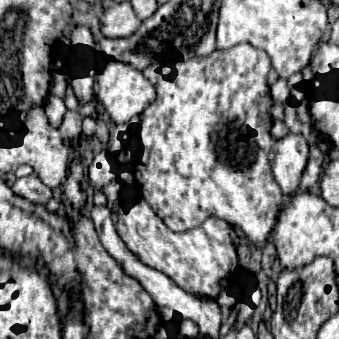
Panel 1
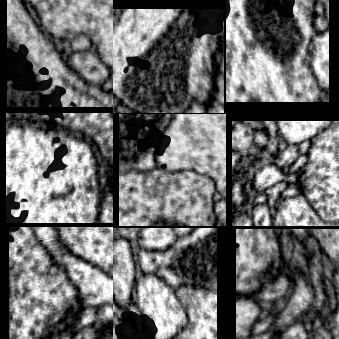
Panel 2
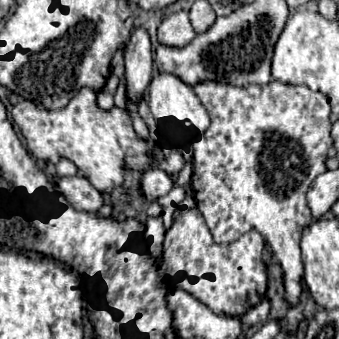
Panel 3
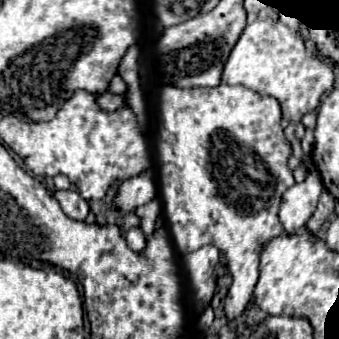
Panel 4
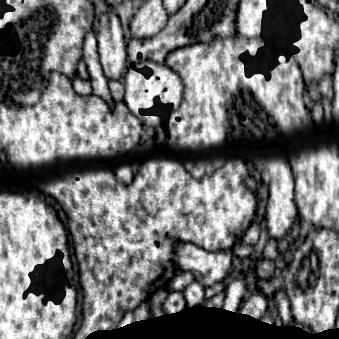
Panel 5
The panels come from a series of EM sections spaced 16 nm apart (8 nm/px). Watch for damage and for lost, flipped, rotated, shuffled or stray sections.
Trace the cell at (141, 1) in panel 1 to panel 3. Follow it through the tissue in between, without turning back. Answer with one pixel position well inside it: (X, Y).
(203, 16)

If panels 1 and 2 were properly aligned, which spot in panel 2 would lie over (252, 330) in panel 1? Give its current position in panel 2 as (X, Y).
(305, 327)

